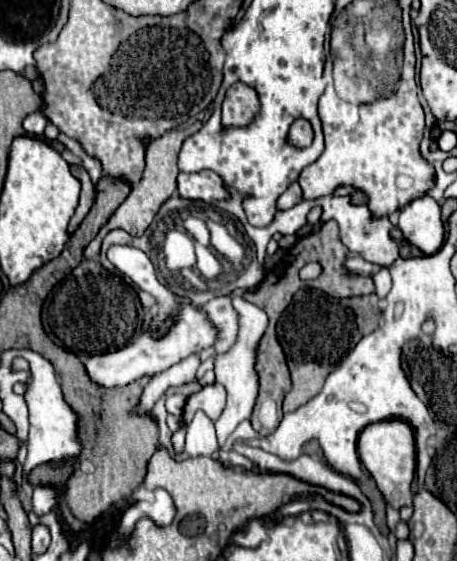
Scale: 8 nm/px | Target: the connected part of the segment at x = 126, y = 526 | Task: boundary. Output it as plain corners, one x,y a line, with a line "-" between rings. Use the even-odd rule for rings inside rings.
158,488
156,498
152,502
136,502
136,504
132,504
126,510
124,518
122,518
122,522
118,526
118,532
120,534
130,534
134,530
136,522
140,518
144,518
144,516
150,518
160,528
172,524
172,520
176,516
176,506
174,506
172,496
164,488

